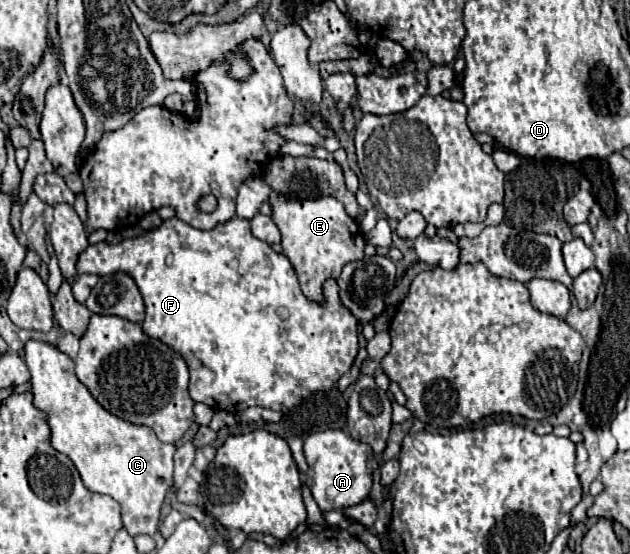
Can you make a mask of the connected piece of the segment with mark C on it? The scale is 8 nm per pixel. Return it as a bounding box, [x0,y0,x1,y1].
[24,340,176,536]

